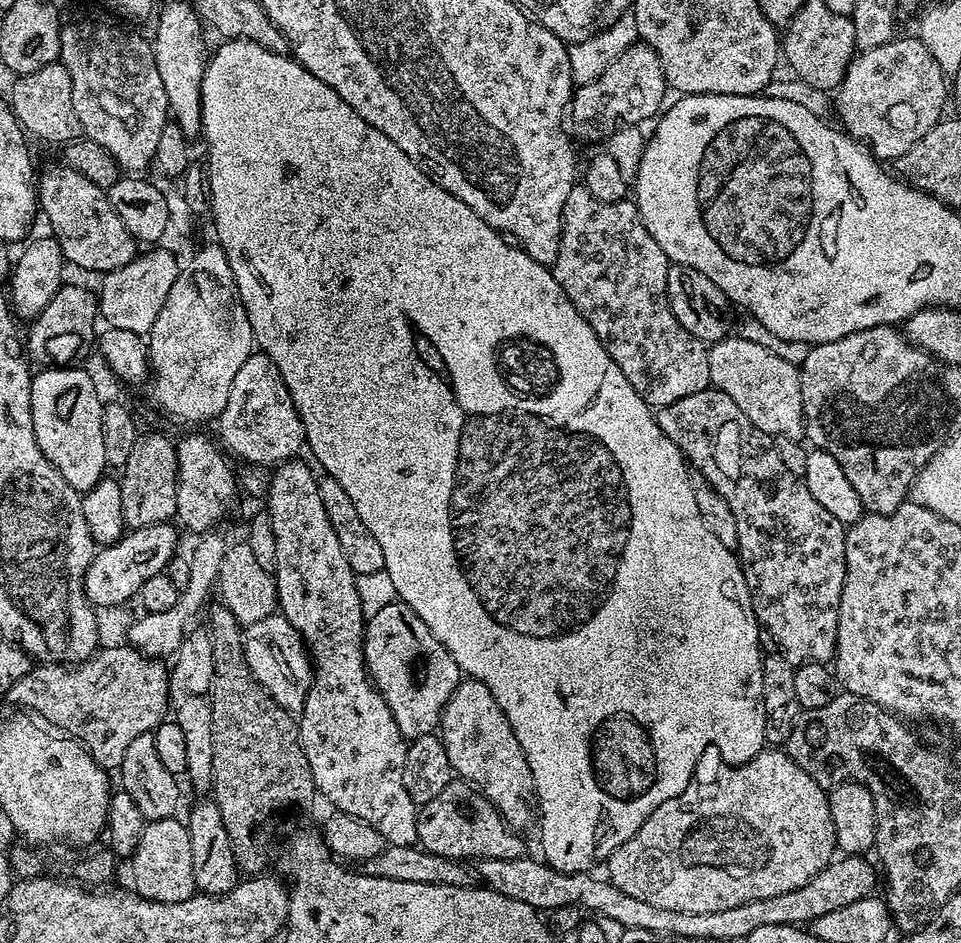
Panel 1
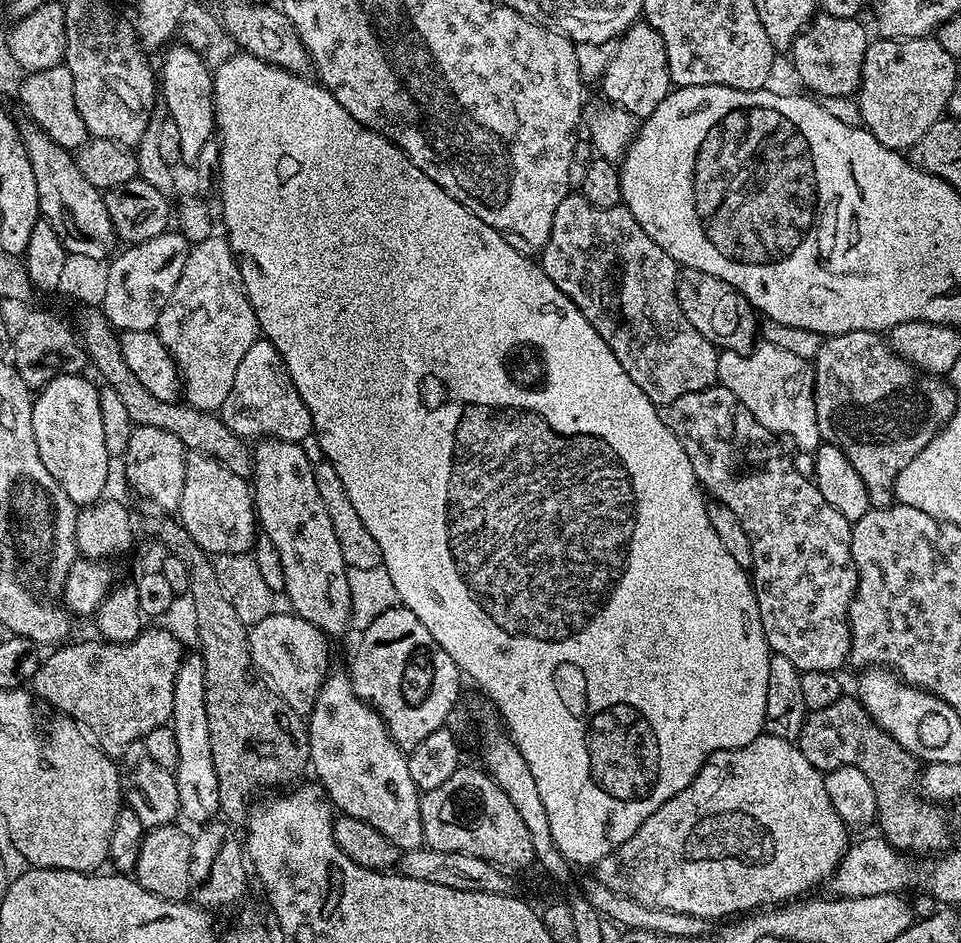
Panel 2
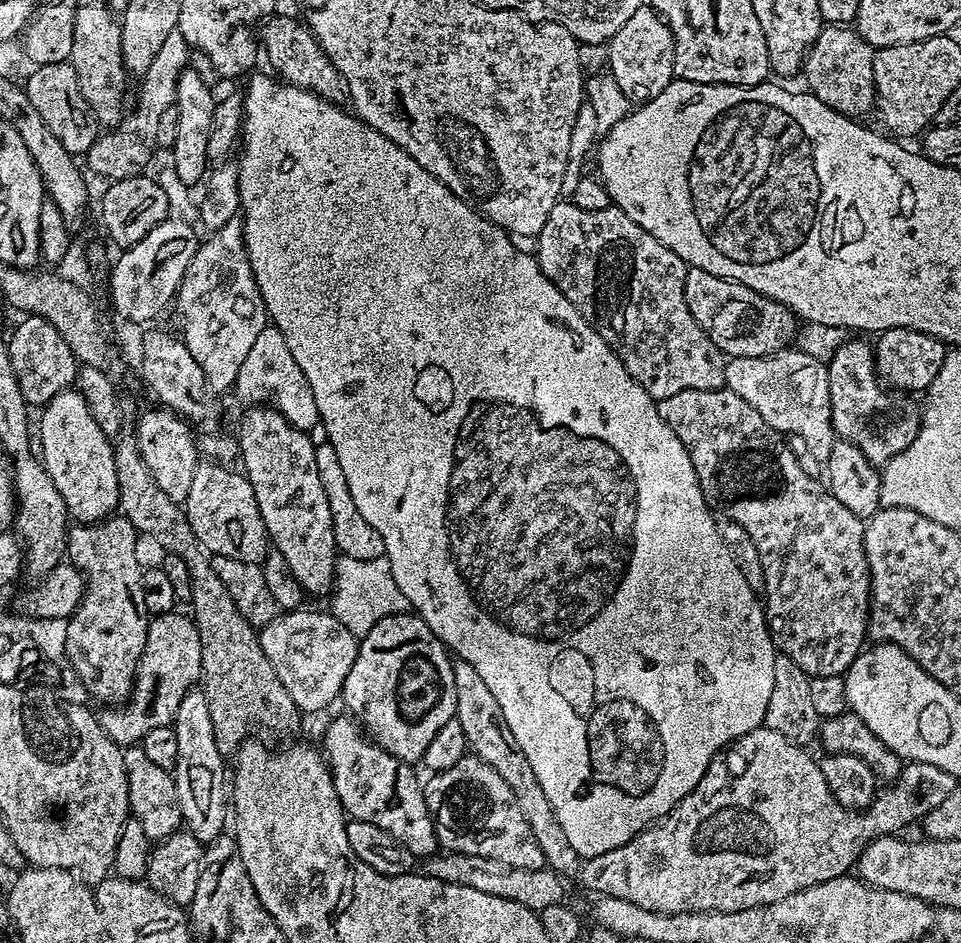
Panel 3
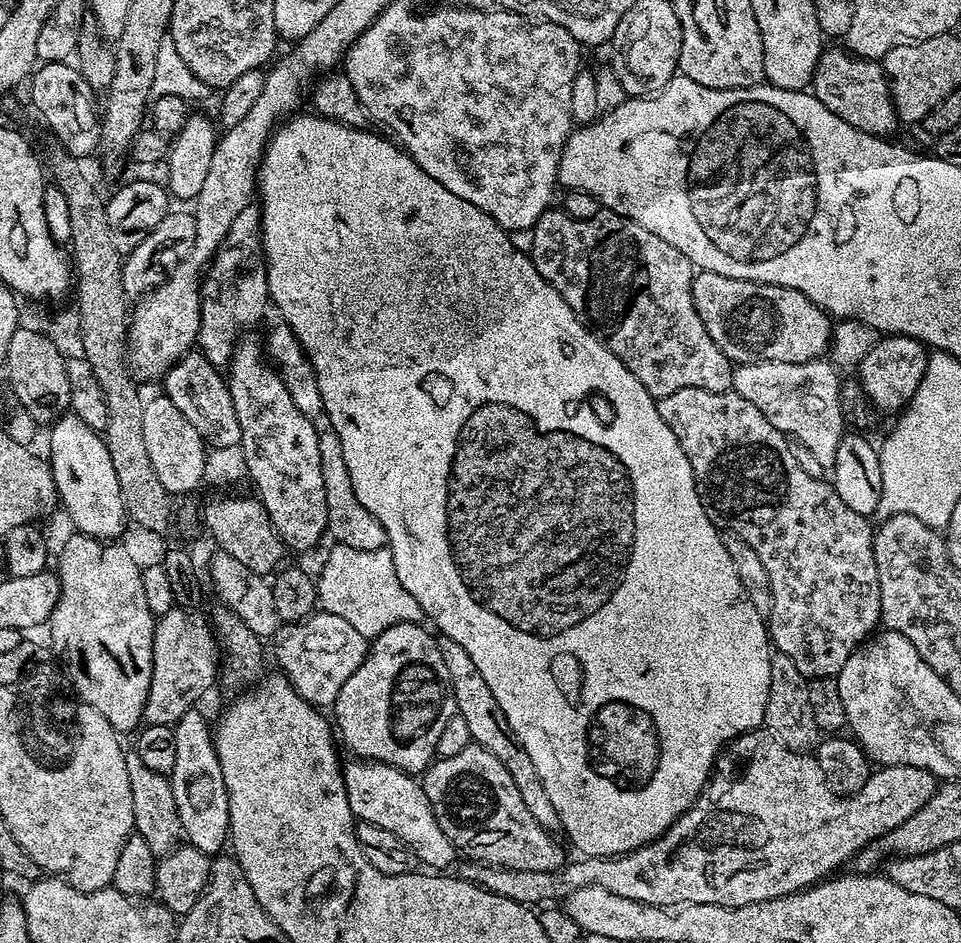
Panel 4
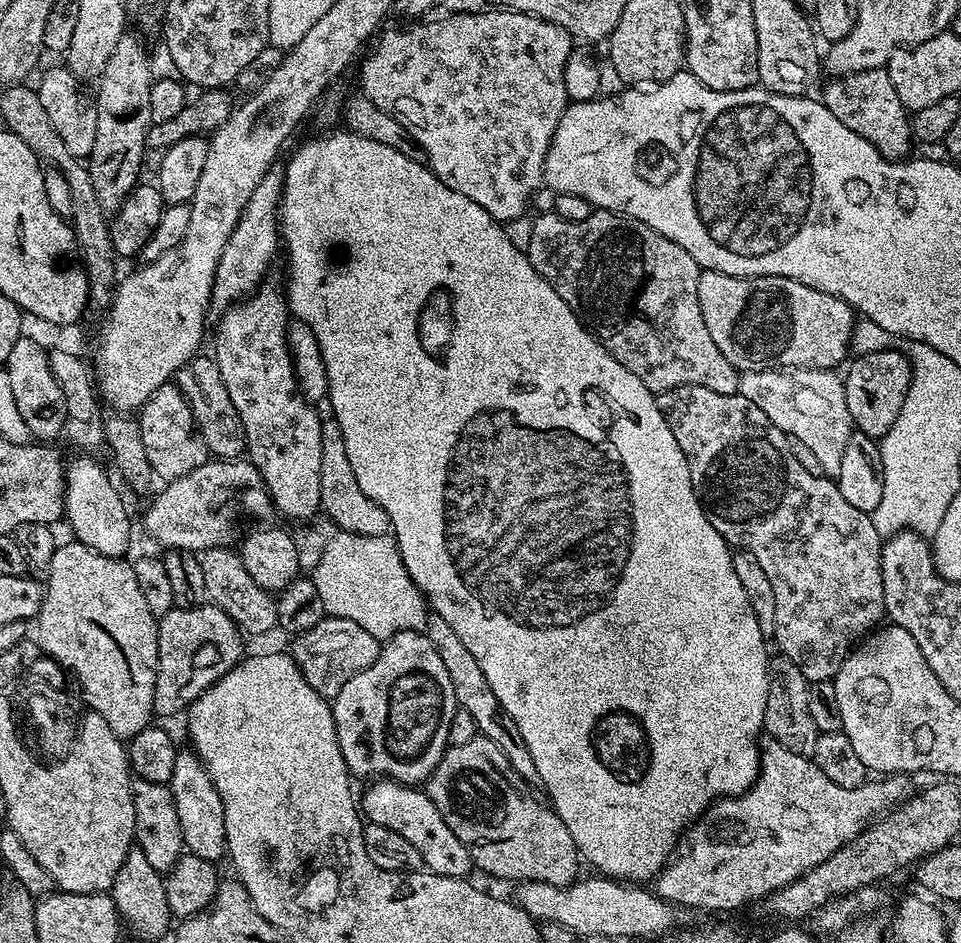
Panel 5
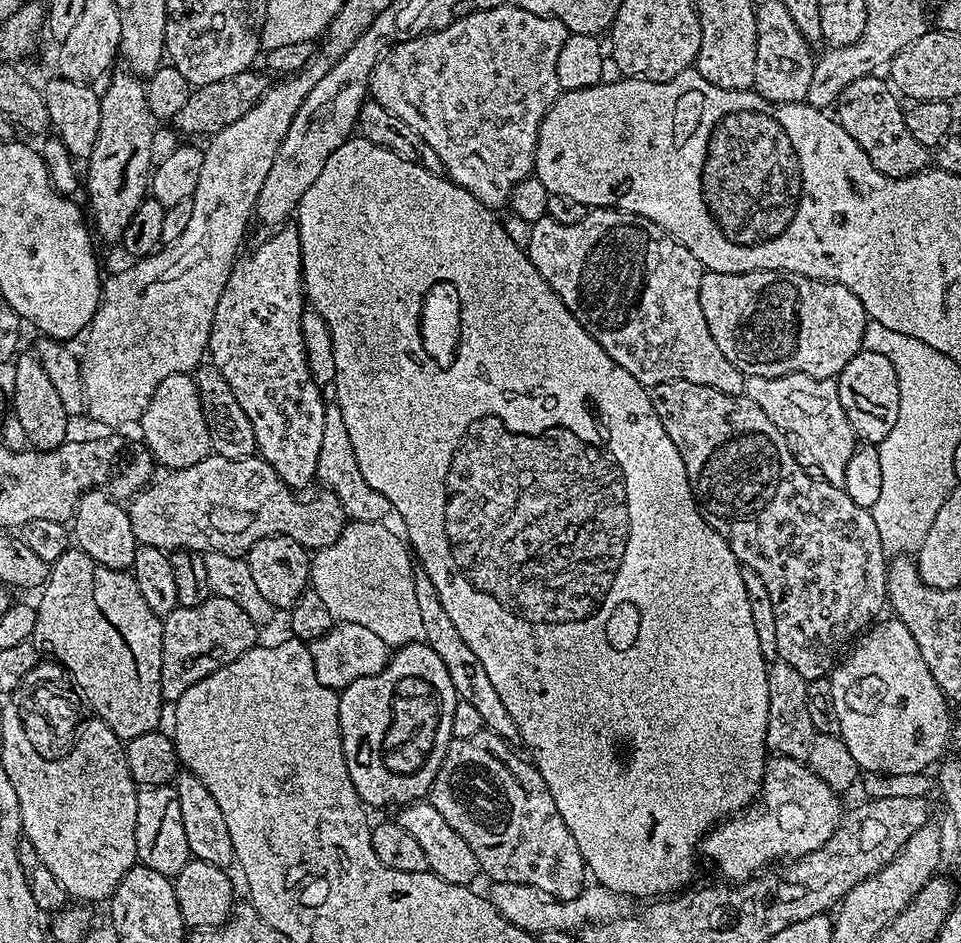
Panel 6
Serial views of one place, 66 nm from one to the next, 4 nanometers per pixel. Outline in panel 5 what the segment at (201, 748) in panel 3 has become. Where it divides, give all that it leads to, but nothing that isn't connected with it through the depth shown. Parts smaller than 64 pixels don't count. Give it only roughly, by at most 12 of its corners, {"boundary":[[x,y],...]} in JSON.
{"boundary":[[177,751],[170,787],[185,849],[223,861],[222,798],[195,752]]}

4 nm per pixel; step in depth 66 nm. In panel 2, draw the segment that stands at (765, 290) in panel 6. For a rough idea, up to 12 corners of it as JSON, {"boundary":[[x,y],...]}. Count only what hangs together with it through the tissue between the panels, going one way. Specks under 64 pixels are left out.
{"boundary":[[681,267],[686,322],[721,349],[757,343],[756,309],[714,274]]}

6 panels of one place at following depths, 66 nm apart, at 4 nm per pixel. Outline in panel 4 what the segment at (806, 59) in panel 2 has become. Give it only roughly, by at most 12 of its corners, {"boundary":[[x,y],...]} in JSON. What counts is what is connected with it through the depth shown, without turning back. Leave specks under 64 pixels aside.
{"boundary":[[825,47],[812,95],[871,136],[898,125],[879,59]]}

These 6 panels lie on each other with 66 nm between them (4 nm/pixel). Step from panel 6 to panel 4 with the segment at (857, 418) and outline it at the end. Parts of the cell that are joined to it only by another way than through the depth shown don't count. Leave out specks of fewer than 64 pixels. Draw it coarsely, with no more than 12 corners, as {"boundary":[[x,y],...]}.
{"boundary":[[888,334],[858,361],[867,403],[907,408],[929,349]]}

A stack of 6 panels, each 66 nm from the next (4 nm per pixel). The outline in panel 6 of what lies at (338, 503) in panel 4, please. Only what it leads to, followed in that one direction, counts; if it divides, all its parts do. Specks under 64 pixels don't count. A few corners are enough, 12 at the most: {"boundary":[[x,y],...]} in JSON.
{"boundary":[[329,403],[316,480],[349,521],[378,524],[390,502],[358,470],[342,410]]}

